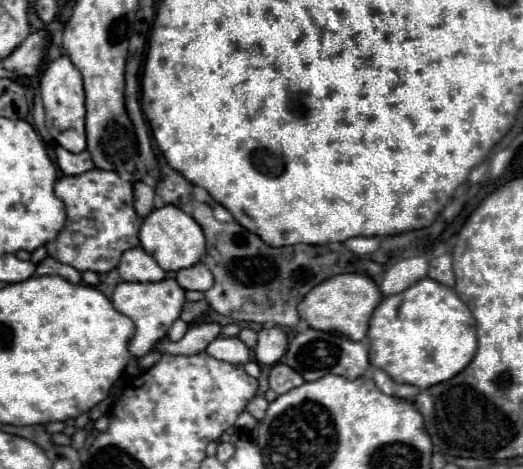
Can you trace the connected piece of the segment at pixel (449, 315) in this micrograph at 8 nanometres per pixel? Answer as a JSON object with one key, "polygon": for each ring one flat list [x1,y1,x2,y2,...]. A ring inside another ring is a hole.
{"polygon":[[421,279,409,289,385,297,379,307,373,311,369,323,369,363,385,369,393,381,417,385,419,389,427,389,429,385,437,385,441,381,449,381,461,369,469,365,477,351,477,335,475,335,475,321,469,307,457,297,451,287,445,287,433,279]]}

